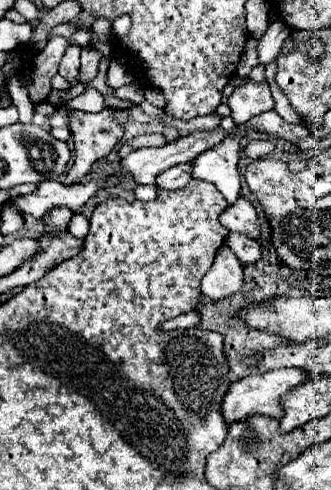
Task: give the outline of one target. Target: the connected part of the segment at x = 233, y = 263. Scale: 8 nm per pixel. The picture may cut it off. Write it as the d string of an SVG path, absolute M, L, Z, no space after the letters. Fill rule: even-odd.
M222 245L208 275L202 279L202 295L210 301L224 299L242 289L242 265L228 245Z

